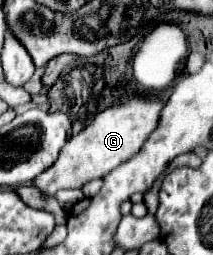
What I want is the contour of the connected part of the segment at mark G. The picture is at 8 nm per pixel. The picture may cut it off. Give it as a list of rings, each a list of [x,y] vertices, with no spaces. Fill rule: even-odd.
[[[137,97],[127,101],[125,105],[109,107],[97,113],[95,119],[81,133],[73,135],[65,143],[59,159],[47,171],[33,179],[33,185],[41,193],[55,197],[55,193],[61,189],[79,189],[93,179],[105,177],[115,167],[129,161],[141,149],[145,137],[149,137],[149,133],[157,127],[161,105],[163,103],[159,101],[159,97]]]

